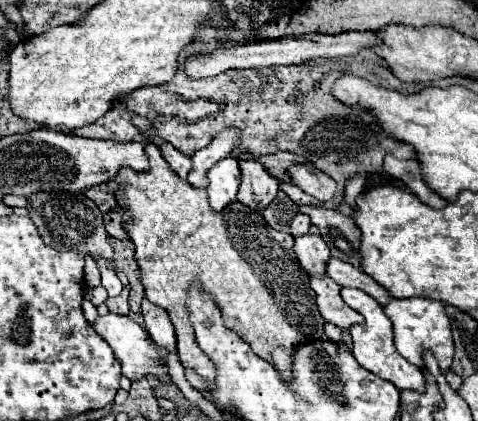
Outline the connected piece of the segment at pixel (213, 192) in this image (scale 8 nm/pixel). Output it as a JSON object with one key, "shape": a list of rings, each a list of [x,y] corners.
{"shape":[[[226,156],[218,160],[208,172],[208,200],[214,210],[222,210],[226,204],[236,200],[236,192],[240,186],[240,168],[238,160],[232,156]]]}

